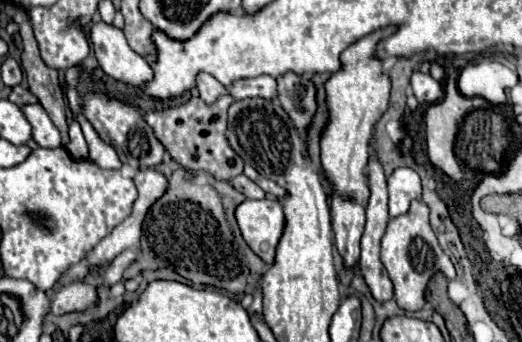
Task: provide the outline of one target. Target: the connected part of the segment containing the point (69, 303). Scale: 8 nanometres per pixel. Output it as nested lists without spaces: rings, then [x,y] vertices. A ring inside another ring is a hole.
[[[70,283],[64,285],[52,299],[52,313],[54,315],[66,315],[72,311],[86,311],[98,303],[98,291],[92,283]]]

